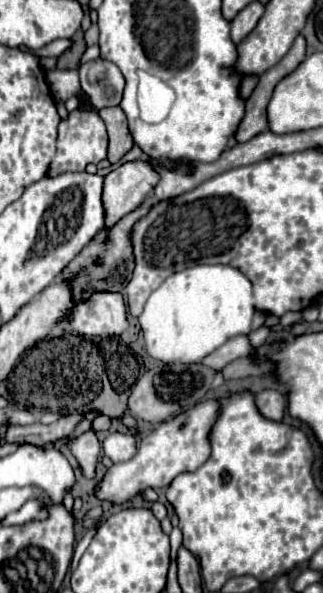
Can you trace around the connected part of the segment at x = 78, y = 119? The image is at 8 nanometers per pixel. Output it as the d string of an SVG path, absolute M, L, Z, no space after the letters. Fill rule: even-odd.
M75 110L69 114L67 120L61 120L59 126L59 140L57 140L57 156L53 158L53 166L49 168L47 176L57 176L63 172L81 172L89 162L97 164L107 156L107 132L105 124L97 112L81 112Z

